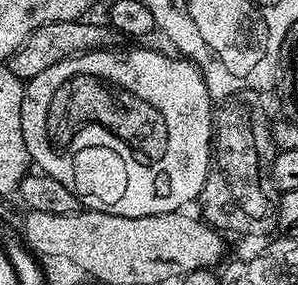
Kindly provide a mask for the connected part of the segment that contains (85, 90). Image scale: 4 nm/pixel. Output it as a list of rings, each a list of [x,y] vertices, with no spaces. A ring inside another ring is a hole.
[[[111,47],[97,49],[91,53],[81,53],[79,57],[69,57],[66,61],[40,71],[30,81],[25,82],[22,94],[22,134],[24,143],[30,152],[30,160],[41,172],[60,179],[68,191],[77,195],[79,202],[87,210],[95,213],[111,213],[121,217],[143,217],[172,213],[186,207],[189,201],[197,202],[202,195],[202,188],[210,174],[212,160],[212,138],[214,136],[214,109],[206,81],[197,65],[181,56],[169,57],[166,53],[157,53],[154,49],[122,49]]]

